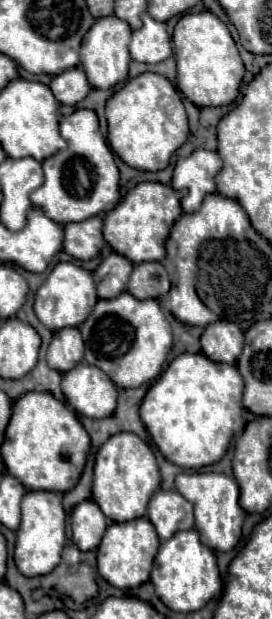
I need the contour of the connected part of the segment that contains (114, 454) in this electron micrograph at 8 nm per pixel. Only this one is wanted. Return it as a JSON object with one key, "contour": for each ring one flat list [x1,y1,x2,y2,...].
{"contour":[[117,433,101,445,95,457,93,475,93,501,101,507,105,517,123,523,145,515,147,501,159,489,159,467,151,447,141,441,135,433]]}

